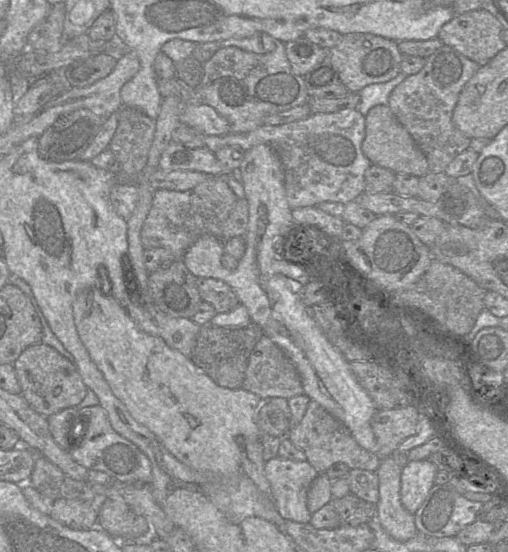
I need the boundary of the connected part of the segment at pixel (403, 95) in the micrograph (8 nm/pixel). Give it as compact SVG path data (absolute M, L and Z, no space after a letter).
M443 45L426 58L424 67L418 73L407 76L403 82L394 88L389 96L389 108L425 155L429 172L445 172L449 163L457 155L469 148L471 138L468 138L453 124L452 114L463 86L480 67L479 64L468 59L452 47Z

